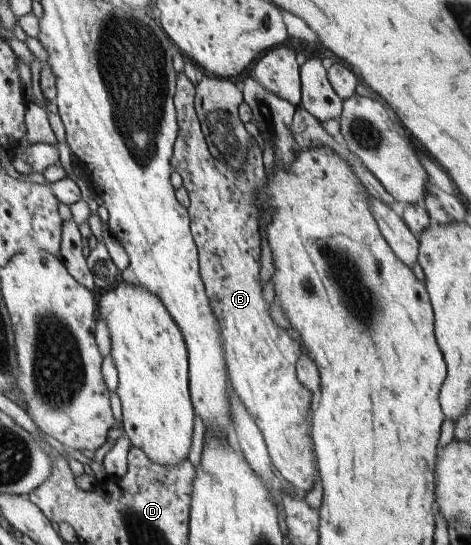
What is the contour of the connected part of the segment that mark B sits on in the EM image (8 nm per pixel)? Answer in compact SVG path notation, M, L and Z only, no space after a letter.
M176 72L174 106L179 131L174 143L170 166L181 175L182 185L189 195L188 214L191 233L198 251L200 276L222 337L226 372L235 393L260 428L272 464L295 489L301 493L307 493L314 485L317 472L315 471L316 455L309 442L310 427L307 423L307 411L311 409L312 393L298 382L296 376L296 362L301 357L302 350L299 343L289 337L286 329L275 325L269 316L270 305L261 297L258 189L266 184L267 179L263 167L262 150L257 146L255 139L251 140L248 145L248 151L251 154L250 163L243 165L241 171L229 167L225 162L219 161L214 155L211 155L196 114L195 92L194 83L184 72Z

